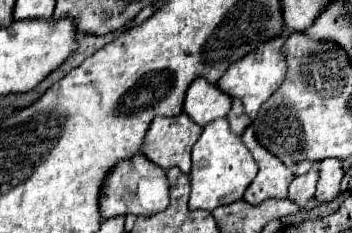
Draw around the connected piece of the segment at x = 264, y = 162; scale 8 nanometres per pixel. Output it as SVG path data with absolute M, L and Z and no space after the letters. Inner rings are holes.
M252 127L244 131L242 141L246 141L246 147L260 167L256 179L244 193L244 201L250 205L260 205L266 199L286 199L288 185L294 179L290 169L282 161L274 159L274 155L270 155L266 149L262 149L262 145L258 145Z

